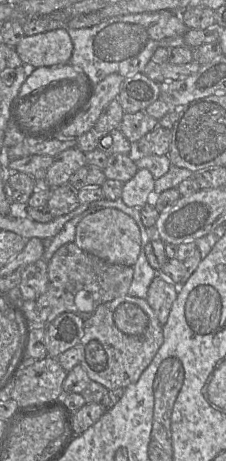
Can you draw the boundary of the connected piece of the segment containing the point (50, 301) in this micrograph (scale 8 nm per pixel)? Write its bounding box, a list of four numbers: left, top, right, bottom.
[21,242,134,328]

